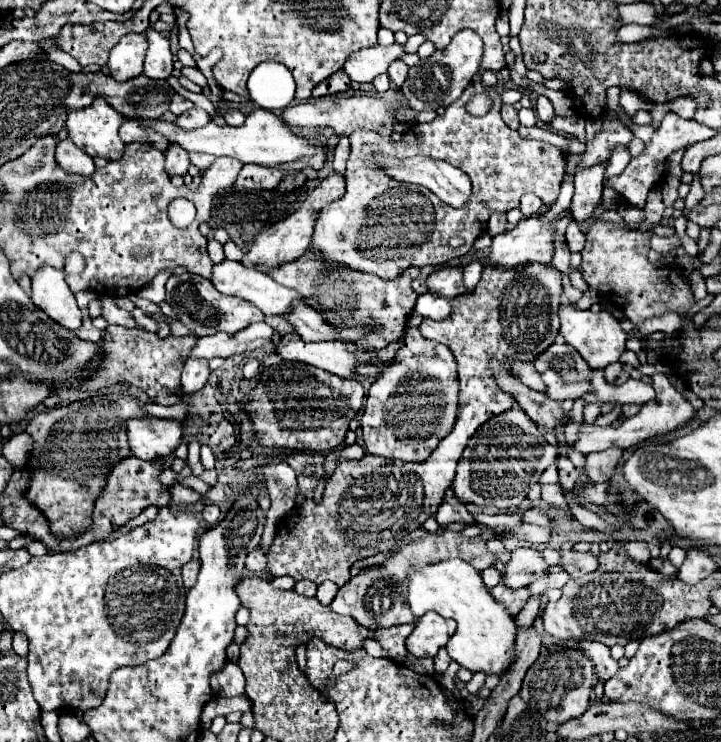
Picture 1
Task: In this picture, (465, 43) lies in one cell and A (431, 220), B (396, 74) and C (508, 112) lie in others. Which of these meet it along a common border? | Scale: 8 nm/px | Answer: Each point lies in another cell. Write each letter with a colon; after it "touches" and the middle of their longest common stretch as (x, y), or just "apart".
A: touches (460, 94)
B: touches (406, 78)
C: apart

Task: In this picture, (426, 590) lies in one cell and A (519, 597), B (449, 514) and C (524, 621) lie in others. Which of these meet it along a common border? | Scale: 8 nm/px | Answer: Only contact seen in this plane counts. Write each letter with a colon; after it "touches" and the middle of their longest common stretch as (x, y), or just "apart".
A: touches (506, 608)
B: apart
C: touches (514, 624)

